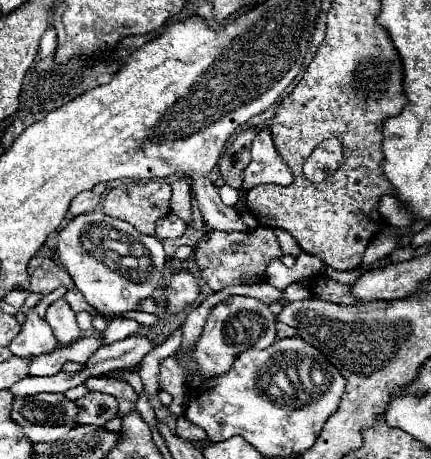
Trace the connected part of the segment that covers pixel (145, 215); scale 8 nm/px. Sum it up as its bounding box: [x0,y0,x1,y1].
[102,182,172,236]

